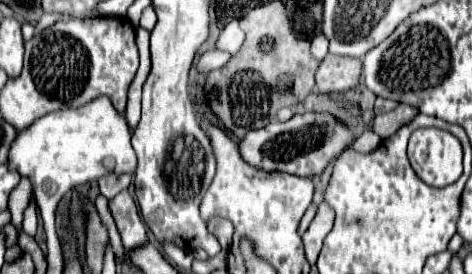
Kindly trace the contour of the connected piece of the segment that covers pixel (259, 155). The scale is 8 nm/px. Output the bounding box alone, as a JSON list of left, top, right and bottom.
[238,113,352,175]

